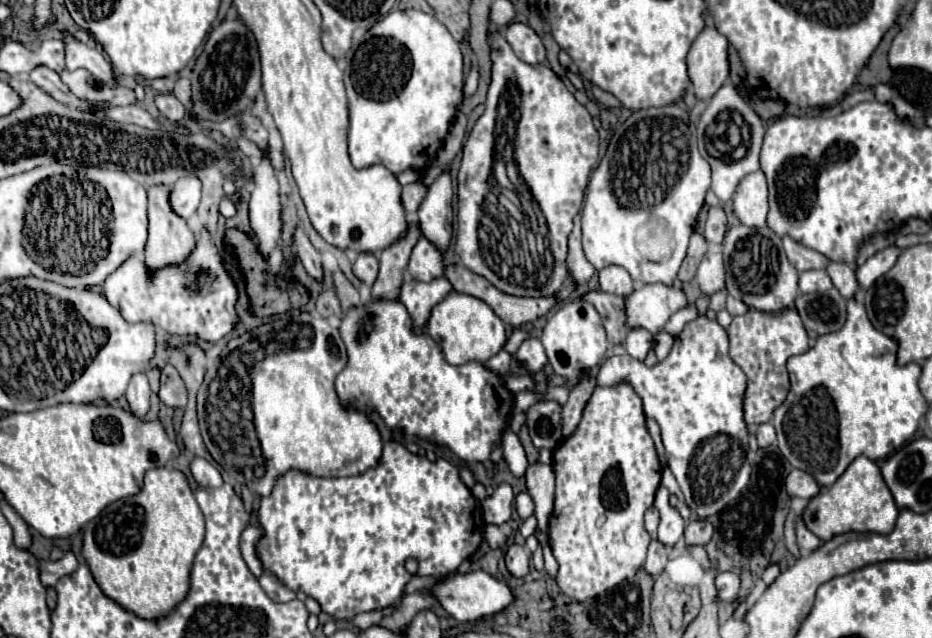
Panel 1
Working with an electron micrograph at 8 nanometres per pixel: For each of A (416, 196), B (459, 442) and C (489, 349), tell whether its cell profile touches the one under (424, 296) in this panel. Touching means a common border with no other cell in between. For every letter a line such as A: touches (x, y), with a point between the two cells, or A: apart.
A: apart
B: touches (410, 315)
C: touches (434, 306)

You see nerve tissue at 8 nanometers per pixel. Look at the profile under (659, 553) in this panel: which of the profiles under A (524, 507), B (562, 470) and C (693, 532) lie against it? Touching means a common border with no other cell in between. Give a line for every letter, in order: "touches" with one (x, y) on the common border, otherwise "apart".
A: apart
B: touches (646, 552)
C: apart

